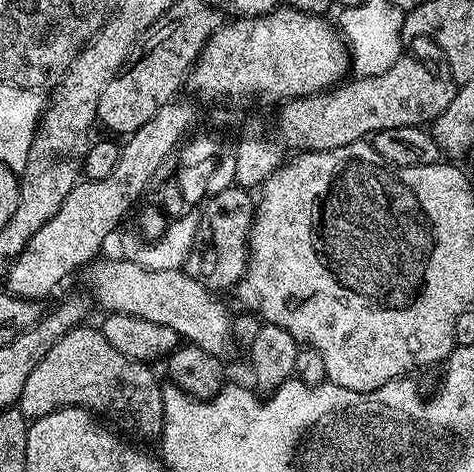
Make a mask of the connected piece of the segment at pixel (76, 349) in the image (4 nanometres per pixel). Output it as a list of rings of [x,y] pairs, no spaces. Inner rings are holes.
[[[81,325],[66,333],[35,366],[22,388],[18,402],[21,414],[31,421],[63,407],[84,407],[101,416],[124,415],[125,421],[142,438],[159,440],[164,432],[164,392],[153,368],[147,363],[122,357],[100,330],[88,326]]]

